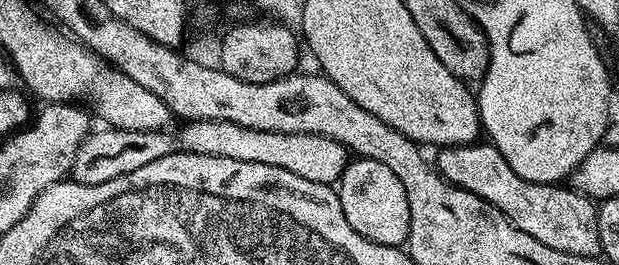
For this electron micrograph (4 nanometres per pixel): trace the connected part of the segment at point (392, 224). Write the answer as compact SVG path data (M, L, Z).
M366 157L350 160L339 182L339 196L341 213L347 215L350 229L380 245L401 247L408 242L411 211L407 207L407 191L403 191L403 183L399 183L391 167Z

